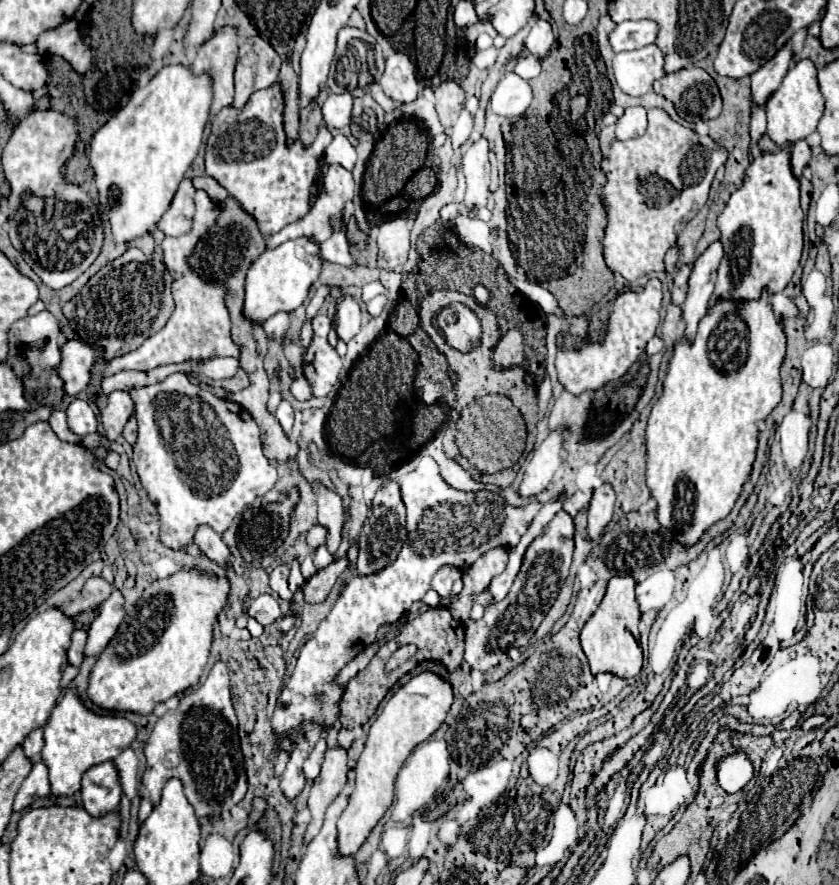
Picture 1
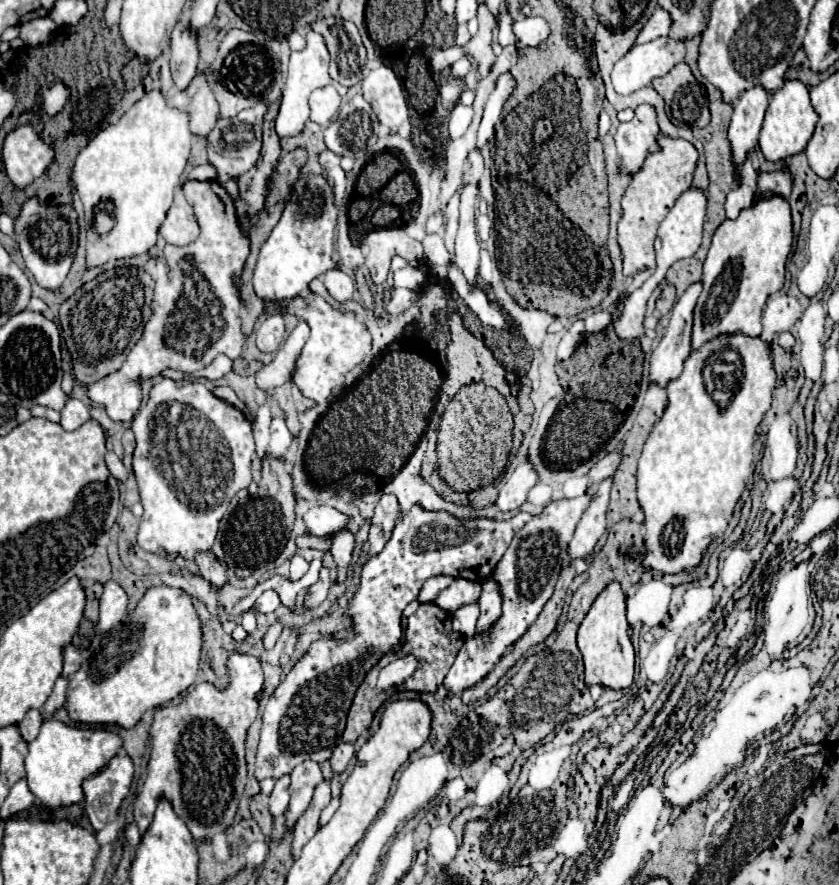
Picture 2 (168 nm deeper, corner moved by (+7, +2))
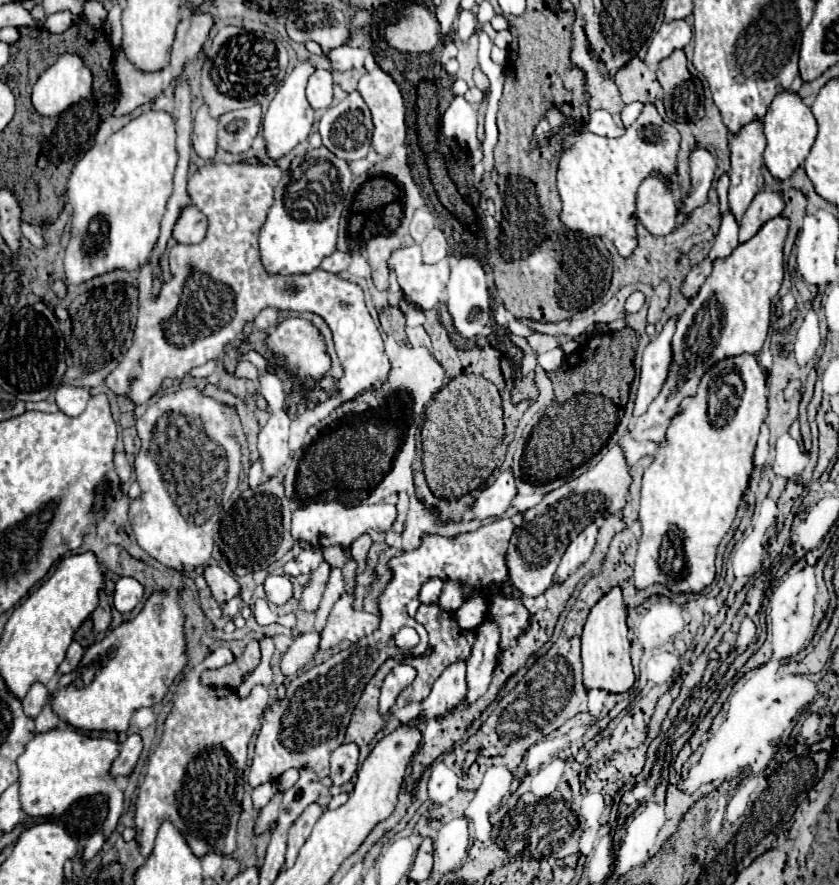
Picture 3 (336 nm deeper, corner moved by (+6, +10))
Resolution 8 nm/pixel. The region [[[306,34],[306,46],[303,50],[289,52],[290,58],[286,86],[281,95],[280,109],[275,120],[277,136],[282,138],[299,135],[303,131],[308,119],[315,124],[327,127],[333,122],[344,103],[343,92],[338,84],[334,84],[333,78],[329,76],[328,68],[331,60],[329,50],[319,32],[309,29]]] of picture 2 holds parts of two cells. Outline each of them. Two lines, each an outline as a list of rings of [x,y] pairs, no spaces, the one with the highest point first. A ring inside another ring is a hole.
[[[311,29],[307,33],[305,48],[289,52],[290,58],[287,58],[289,63],[288,77],[286,78],[286,86],[284,86],[284,90],[281,93],[280,109],[278,109],[275,120],[277,136],[282,138],[293,137],[303,131],[310,116],[309,99],[312,92],[326,85],[334,84],[333,78],[328,73],[331,57],[324,37],[319,32]]]
[[[338,84],[326,85],[312,92],[309,99],[309,120],[315,124],[327,127],[333,122],[344,103],[343,92]]]

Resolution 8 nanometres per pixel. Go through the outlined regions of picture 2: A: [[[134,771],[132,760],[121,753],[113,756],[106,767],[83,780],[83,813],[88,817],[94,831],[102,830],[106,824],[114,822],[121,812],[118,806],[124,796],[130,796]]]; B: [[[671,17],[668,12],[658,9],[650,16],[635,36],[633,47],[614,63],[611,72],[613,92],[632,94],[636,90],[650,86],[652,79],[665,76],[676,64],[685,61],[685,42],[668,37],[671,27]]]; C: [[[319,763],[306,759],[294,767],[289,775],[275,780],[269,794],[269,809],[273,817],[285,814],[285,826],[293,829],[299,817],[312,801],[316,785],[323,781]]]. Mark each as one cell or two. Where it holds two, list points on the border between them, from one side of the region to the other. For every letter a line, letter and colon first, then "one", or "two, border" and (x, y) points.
A: one
B: two, border (667, 36), (656, 37), (633, 45)
C: two, border (290, 775), (290, 783), (288, 785), (289, 800), (285, 813)

